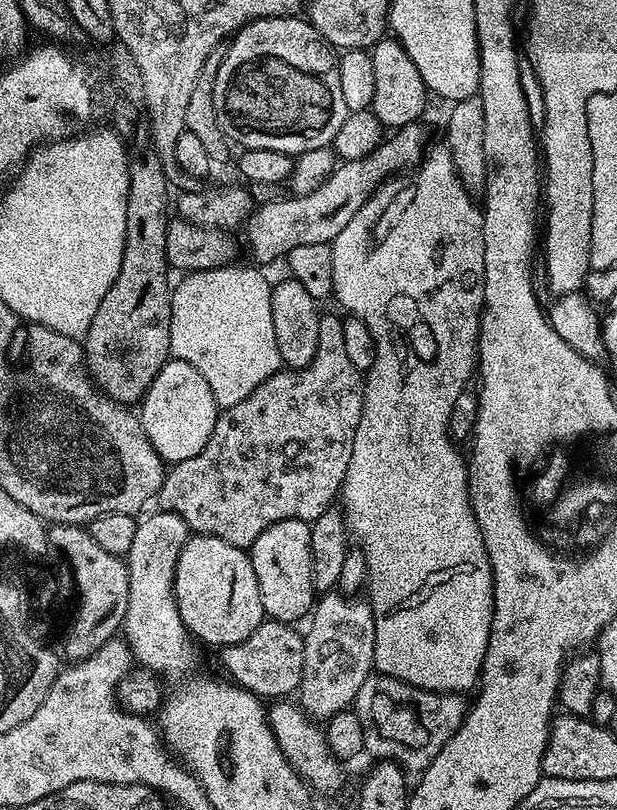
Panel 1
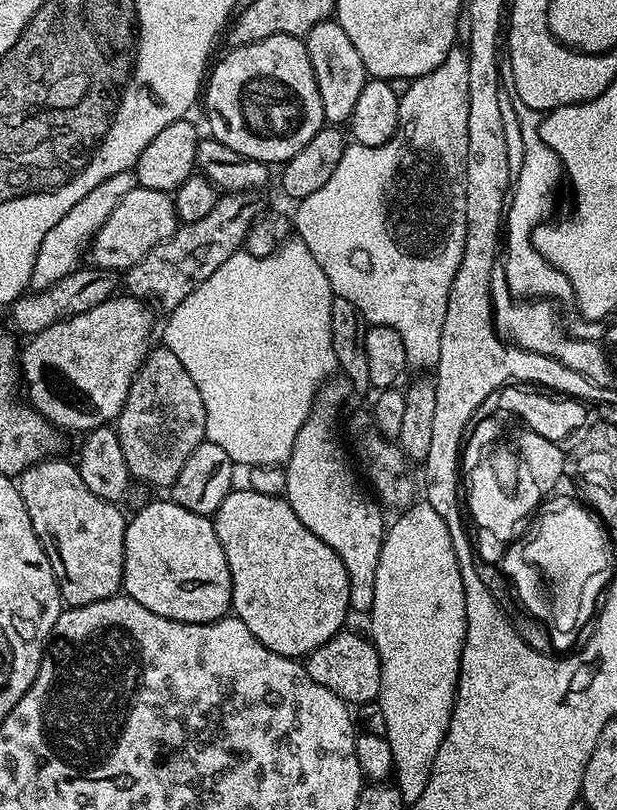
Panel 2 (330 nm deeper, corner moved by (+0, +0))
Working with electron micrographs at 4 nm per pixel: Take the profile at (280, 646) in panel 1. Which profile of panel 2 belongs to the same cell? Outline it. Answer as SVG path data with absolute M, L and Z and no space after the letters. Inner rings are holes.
M341 630L334 638L330 638L322 646L318 646L306 657L306 667L310 678L318 682L318 686L326 686L330 694L338 694L338 698L349 706L371 704L379 697L380 655L375 644L367 635L359 636L356 632Z

